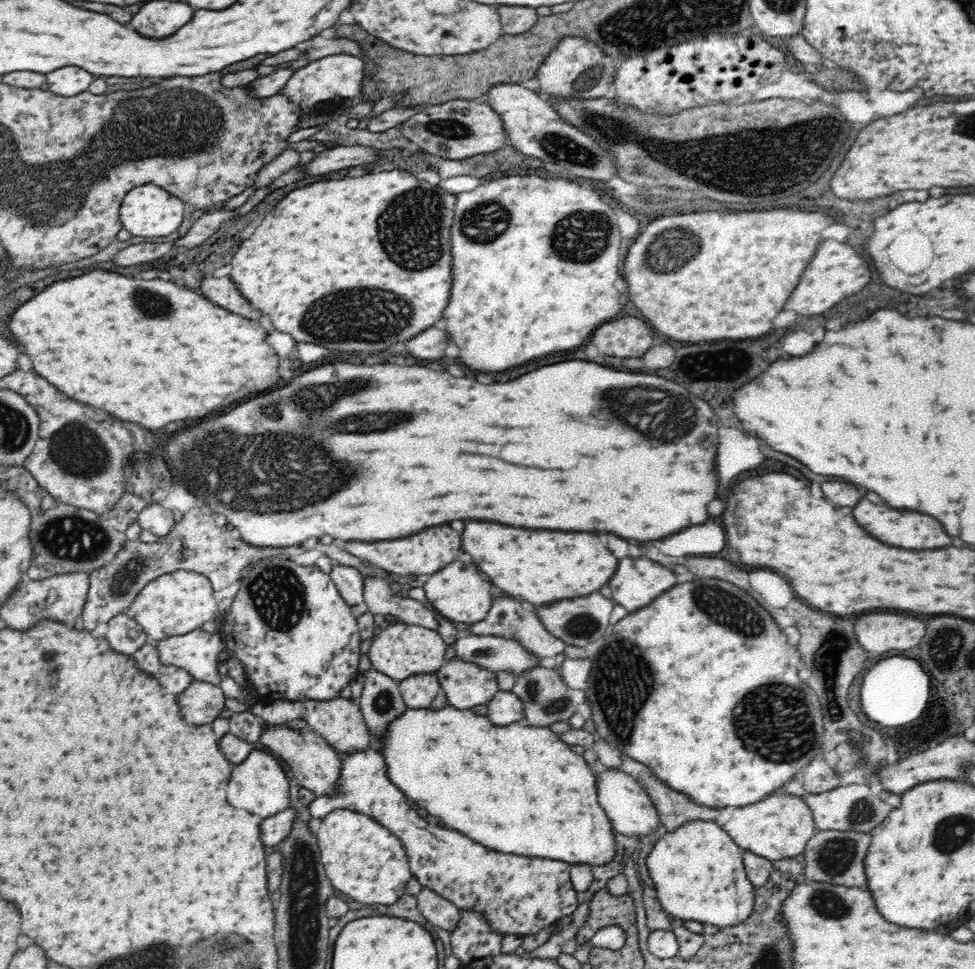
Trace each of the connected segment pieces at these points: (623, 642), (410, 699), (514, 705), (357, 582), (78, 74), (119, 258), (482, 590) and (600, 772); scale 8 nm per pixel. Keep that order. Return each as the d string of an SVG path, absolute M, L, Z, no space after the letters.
M696 578L684 584L676 584L676 588L668 590L668 594L656 598L648 608L640 608L632 614L624 616L617 624L612 625L612 632L602 640L597 656L588 677L585 696L592 711L592 719L596 727L596 737L602 738L621 753L645 764L662 782L670 788L684 793L692 801L706 807L721 809L723 806L748 806L764 796L780 790L784 782L788 782L794 774L808 764L818 754L818 744L822 740L822 725L833 725L828 706L820 704L820 694L812 692L804 682L796 678L798 652L794 652L776 620L742 588L716 578Z
M435 672L412 674L401 679L398 686L407 708L429 708L430 702L442 692Z
M499 690L490 702L485 717L496 726L525 723L523 702L512 691Z
M334 563L329 575L348 606L353 607L364 602L362 573L356 568Z
M74 66L60 68L56 72L46 74L48 90L56 92L58 96L76 96L76 94L88 90L90 82L92 82L92 76L86 70L74 68Z
M136 243L119 250L110 261L116 266L128 267L132 264L147 263L162 258L175 250L172 243Z
M460 560L448 564L440 572L431 574L424 584L427 601L438 615L454 622L466 622L467 625L475 624L486 618L492 604L490 584L481 572L474 566L468 566Z
M597 763L594 766L594 777L596 777L598 804L606 813L615 832L624 836L646 836L646 834L652 834L654 828L660 826L658 813L652 804L652 799L631 774L624 772L621 768L606 768Z

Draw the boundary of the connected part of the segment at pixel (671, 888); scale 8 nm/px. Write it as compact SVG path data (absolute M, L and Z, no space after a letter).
M688 820L652 842L646 869L663 909L682 921L734 926L752 914L755 886L744 873L742 850L714 820Z

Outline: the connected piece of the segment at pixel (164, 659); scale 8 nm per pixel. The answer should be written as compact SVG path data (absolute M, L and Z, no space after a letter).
M201 628L183 634L182 636L171 636L167 640L155 642L158 646L159 659L162 665L172 664L190 673L192 680L212 683L219 686L226 696L239 697L241 688L218 673L219 654L225 650L221 633L212 634Z

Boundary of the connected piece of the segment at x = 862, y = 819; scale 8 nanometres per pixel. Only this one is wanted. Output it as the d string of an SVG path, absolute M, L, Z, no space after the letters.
M851 783L833 788L820 794L804 794L803 799L811 808L817 830L841 830L869 833L876 828L893 809L878 795L873 793L869 785Z

